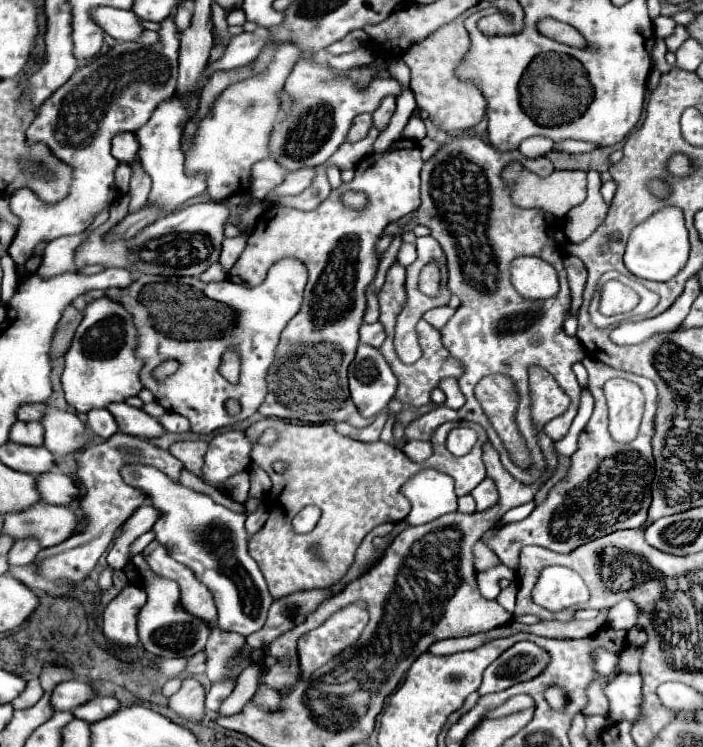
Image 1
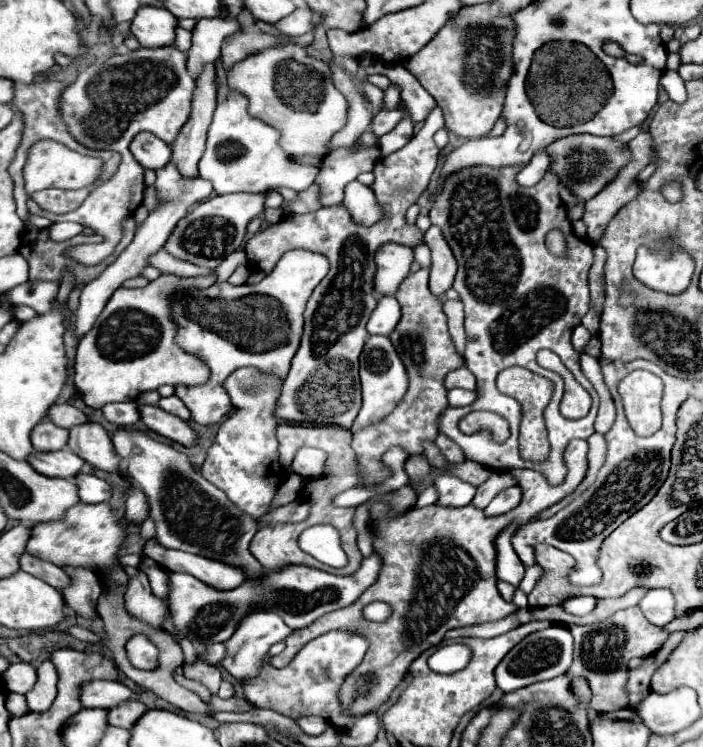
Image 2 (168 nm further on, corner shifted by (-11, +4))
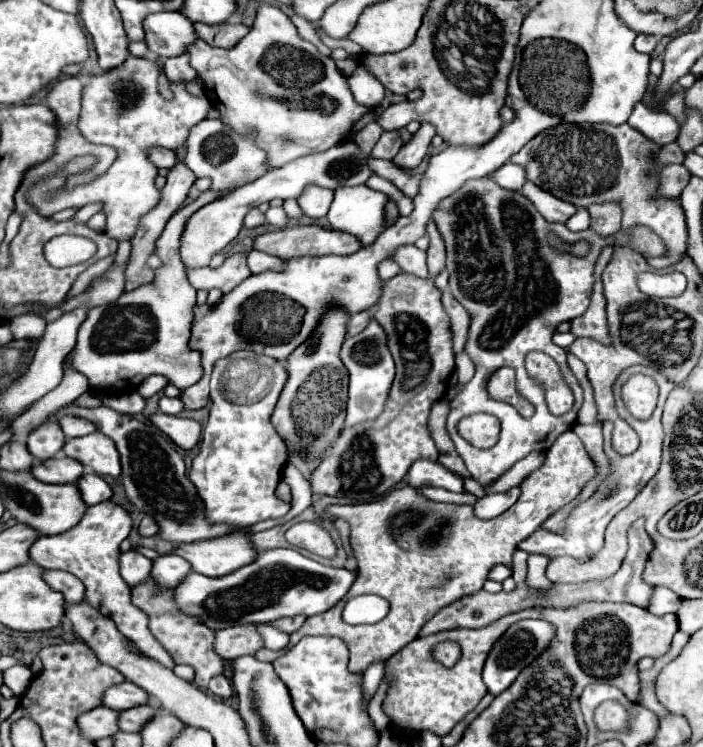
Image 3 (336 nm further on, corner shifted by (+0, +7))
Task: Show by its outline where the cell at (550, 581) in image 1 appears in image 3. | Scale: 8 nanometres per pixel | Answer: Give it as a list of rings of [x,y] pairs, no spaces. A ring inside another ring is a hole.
[[[638,364],[638,366],[630,366],[628,370],[624,370],[624,372],[620,374],[620,378],[616,378],[616,382],[614,382],[614,386],[612,386],[614,398],[616,398],[616,394],[620,392],[620,386],[628,380],[628,376],[630,376],[630,374],[638,374],[638,372],[650,374],[650,376],[656,380],[656,384],[660,386],[658,406],[656,406],[652,418],[646,420],[646,422],[634,420],[634,418],[624,410],[622,400],[616,402],[618,414],[624,416],[624,420],[626,420],[626,422],[636,430],[636,434],[640,436],[640,446],[638,446],[638,450],[636,450],[634,454],[628,454],[628,456],[616,454],[616,452],[612,450],[612,446],[610,446],[612,422],[608,422],[608,420],[602,422],[602,428],[604,428],[604,446],[606,446],[604,452],[606,452],[608,462],[610,462],[610,472],[608,472],[608,476],[600,482],[600,486],[596,488],[596,492],[594,492],[588,500],[584,500],[584,502],[580,502],[580,504],[576,504],[576,506],[572,508],[568,526],[566,526],[566,530],[564,530],[562,534],[556,534],[556,532],[550,532],[550,530],[540,528],[540,530],[536,530],[534,534],[530,534],[524,542],[520,542],[520,546],[518,546],[520,550],[524,550],[524,552],[528,552],[528,554],[544,554],[544,556],[550,556],[550,558],[552,558],[552,556],[572,556],[572,558],[576,558],[578,562],[588,562],[588,558],[594,558],[594,554],[602,548],[604,530],[606,530],[608,522],[610,522],[624,506],[628,506],[628,502],[630,502],[630,500],[650,482],[650,478],[658,472],[658,468],[660,468],[660,454],[662,454],[662,440],[664,440],[664,430],[662,430],[662,420],[660,420],[660,418],[662,418],[662,406],[664,406],[668,394],[676,388],[676,384],[674,384],[672,380],[668,380],[664,374],[660,374],[658,370],[654,370],[654,368],[650,368],[650,366]]]

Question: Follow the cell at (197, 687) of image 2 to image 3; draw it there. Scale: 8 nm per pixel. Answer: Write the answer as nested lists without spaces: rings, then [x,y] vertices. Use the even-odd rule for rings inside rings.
[[[106,500],[96,506],[88,506],[84,518],[80,518],[80,522],[72,526],[72,530],[66,530],[64,534],[56,534],[56,536],[36,538],[32,550],[28,550],[28,556],[34,564],[42,568],[66,570],[78,576],[86,586],[86,600],[92,606],[96,606],[104,616],[114,620],[116,628],[124,634],[124,638],[128,638],[140,650],[140,654],[160,662],[162,666],[172,668],[174,662],[170,654],[160,646],[160,642],[156,642],[156,638],[148,630],[148,616],[142,614],[142,610],[132,604],[130,588],[124,586],[124,580],[118,570],[118,556],[120,556],[118,546],[130,534],[130,528],[132,528],[132,520],[128,512],[116,506],[114,502]]]

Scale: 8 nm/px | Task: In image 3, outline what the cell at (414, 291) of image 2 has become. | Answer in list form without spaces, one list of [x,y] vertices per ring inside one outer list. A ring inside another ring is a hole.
[[[398,274],[384,284],[382,298],[374,308],[374,318],[388,336],[388,348],[396,362],[396,378],[384,412],[372,420],[344,430],[324,452],[322,462],[310,476],[312,492],[326,496],[346,496],[358,502],[376,500],[402,482],[408,466],[420,458],[436,460],[438,450],[426,422],[430,406],[442,398],[448,378],[454,372],[454,352],[450,322],[440,302],[440,290],[432,278]]]

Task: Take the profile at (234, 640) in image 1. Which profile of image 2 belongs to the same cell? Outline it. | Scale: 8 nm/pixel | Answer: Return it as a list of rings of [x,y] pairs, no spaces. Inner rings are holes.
[[[331,631],[331,633],[325,633],[325,635],[309,641],[295,655],[295,659],[283,669],[271,667],[269,657],[265,657],[265,667],[263,667],[261,675],[255,679],[247,679],[241,685],[245,689],[247,699],[255,707],[273,709],[291,719],[317,715],[317,717],[323,717],[325,721],[329,721],[333,727],[339,727],[341,731],[345,731],[353,725],[353,719],[347,717],[341,709],[339,689],[345,681],[343,677],[347,677],[347,673],[351,673],[359,665],[365,651],[367,651],[367,641],[363,641],[363,637],[359,637],[357,633]]]

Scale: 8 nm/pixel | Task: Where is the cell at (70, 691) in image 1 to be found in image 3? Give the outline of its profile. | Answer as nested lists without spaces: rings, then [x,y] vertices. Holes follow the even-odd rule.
[[[122,682],[122,684],[116,684],[116,686],[110,686],[106,692],[104,692],[104,698],[102,698],[102,704],[112,708],[112,710],[128,710],[132,706],[140,706],[140,704],[148,704],[148,694],[132,684],[132,682]]]

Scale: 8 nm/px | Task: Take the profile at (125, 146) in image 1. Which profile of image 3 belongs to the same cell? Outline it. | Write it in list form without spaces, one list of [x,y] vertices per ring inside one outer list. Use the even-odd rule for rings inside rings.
[[[164,148],[148,150],[148,158],[152,158],[152,164],[156,168],[172,168],[176,162],[176,154],[172,150],[164,150]]]

